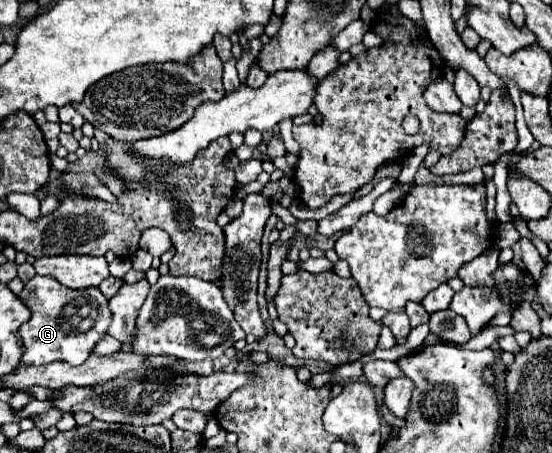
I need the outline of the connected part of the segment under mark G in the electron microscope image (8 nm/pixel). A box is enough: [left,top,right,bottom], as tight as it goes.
[20,274,112,366]

